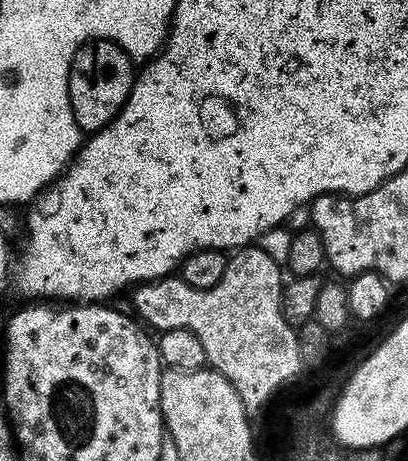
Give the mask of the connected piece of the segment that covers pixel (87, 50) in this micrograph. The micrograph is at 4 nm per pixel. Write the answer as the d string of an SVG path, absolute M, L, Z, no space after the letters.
M92 39L79 47L74 55L68 77L70 104L74 114L74 125L79 132L93 133L104 129L122 112L128 101L128 93L134 84L136 63L116 45L107 39Z

